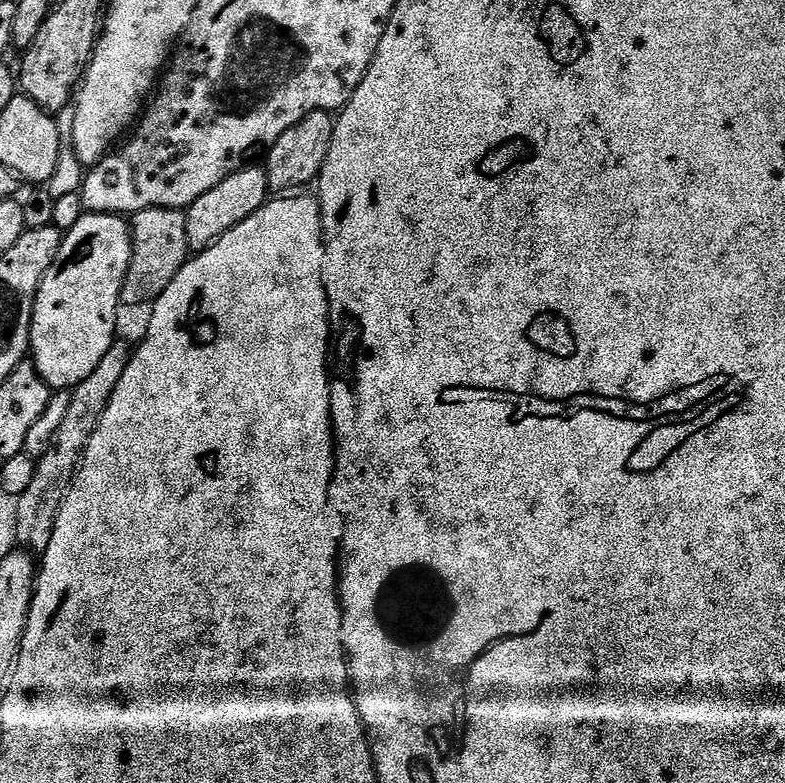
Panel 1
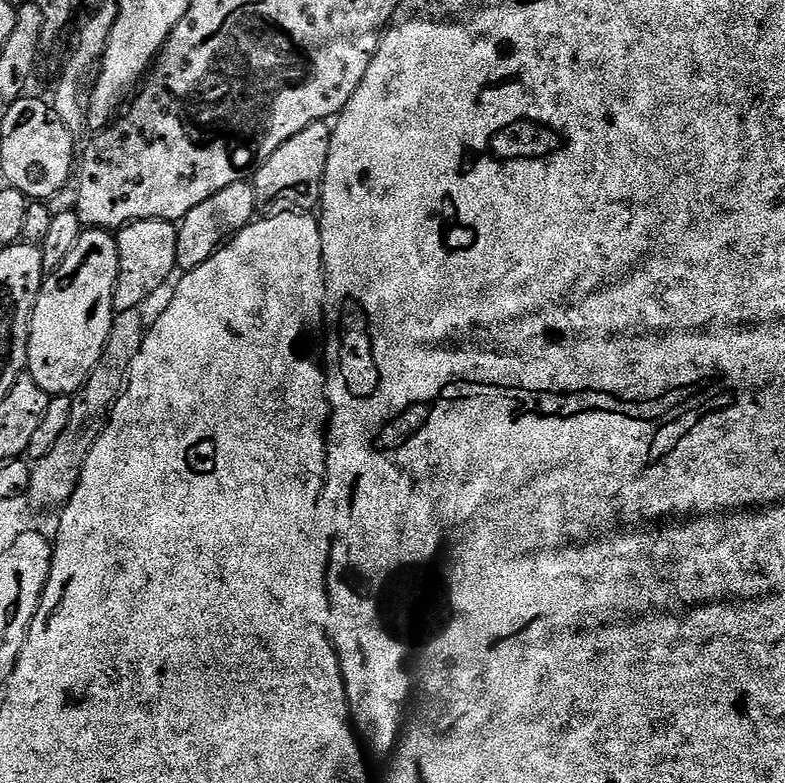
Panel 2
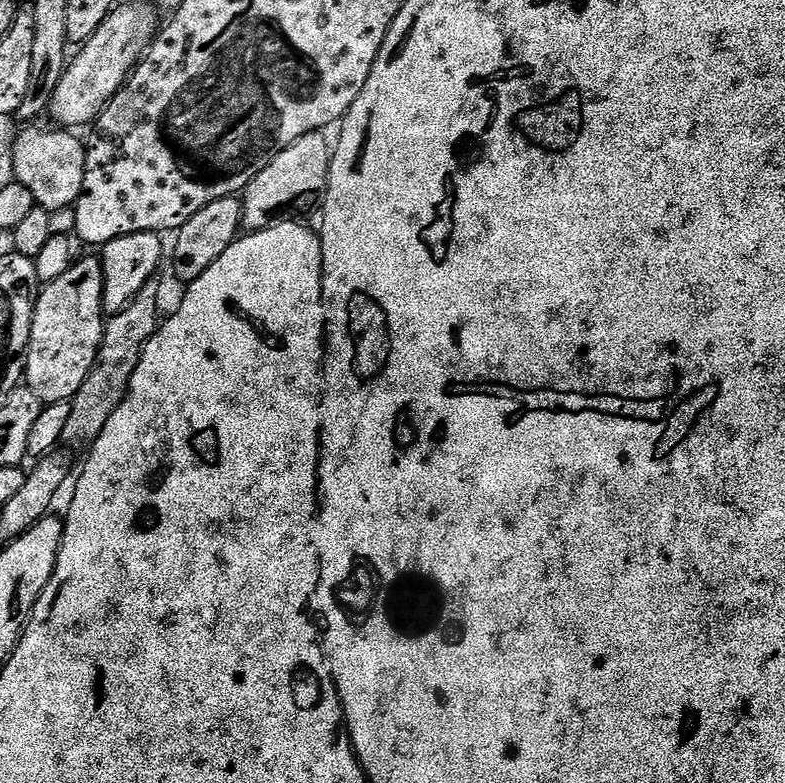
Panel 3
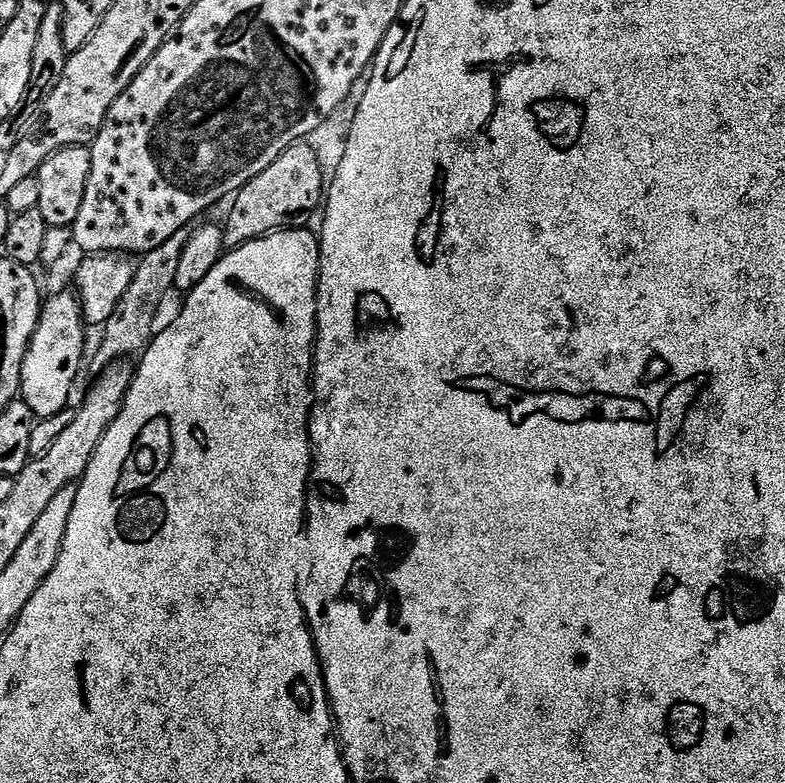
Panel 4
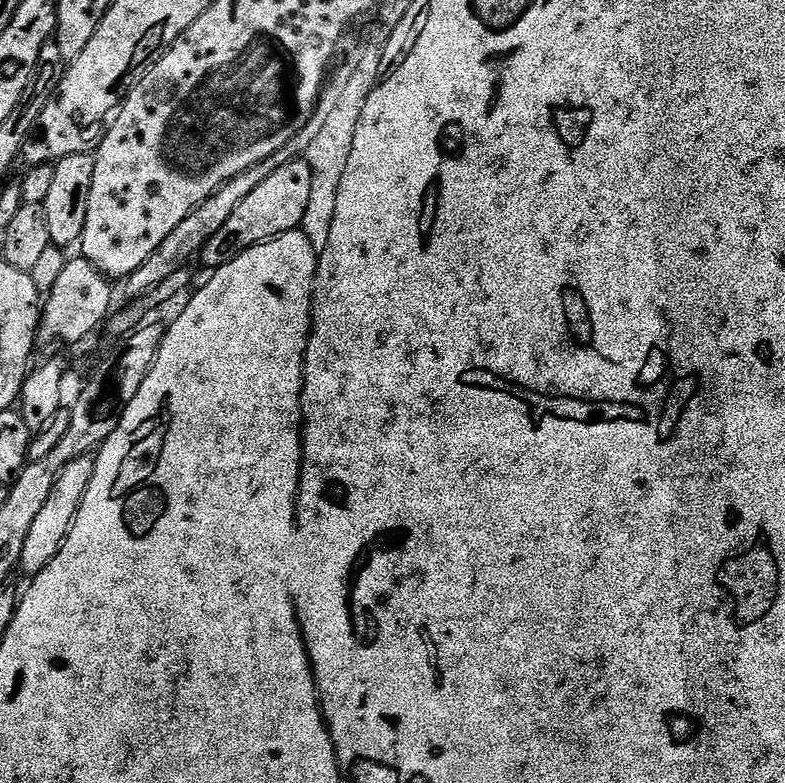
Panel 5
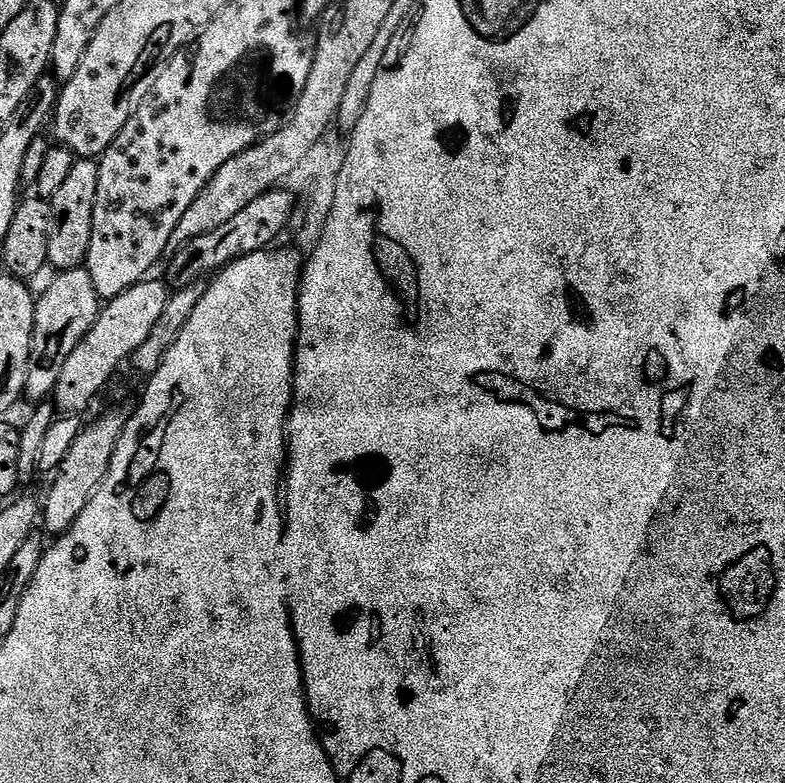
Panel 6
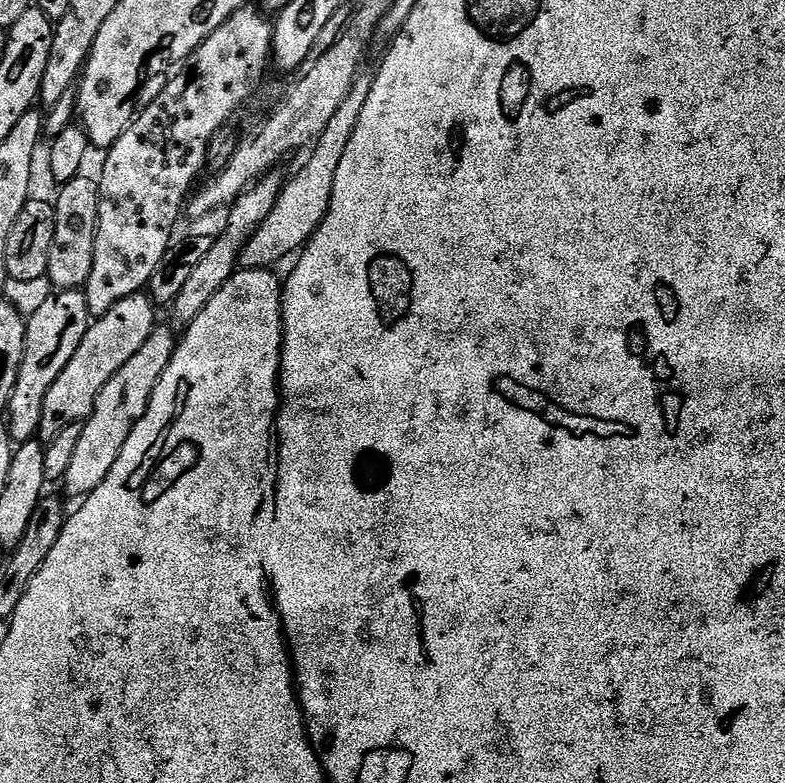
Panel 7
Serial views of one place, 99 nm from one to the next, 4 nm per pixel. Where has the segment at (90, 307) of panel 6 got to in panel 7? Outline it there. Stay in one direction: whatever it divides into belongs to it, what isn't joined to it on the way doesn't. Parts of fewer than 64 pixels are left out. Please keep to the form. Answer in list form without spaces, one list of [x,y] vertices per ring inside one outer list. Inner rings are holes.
[[[53,291],[50,298],[39,310],[34,310],[27,317],[24,330],[24,357],[18,370],[18,378],[14,382],[14,390],[10,394],[6,423],[13,441],[17,445],[28,440],[37,439],[42,422],[42,402],[46,402],[46,390],[54,386],[58,374],[66,370],[66,362],[74,358],[74,350],[78,350],[78,342],[86,334],[90,323],[88,303],[83,291]]]

